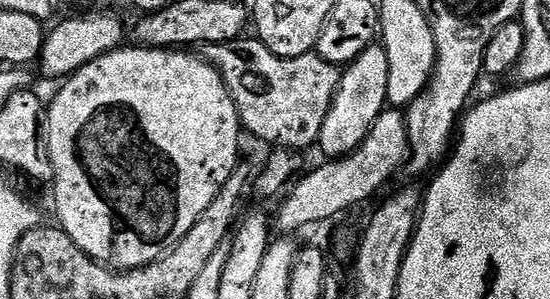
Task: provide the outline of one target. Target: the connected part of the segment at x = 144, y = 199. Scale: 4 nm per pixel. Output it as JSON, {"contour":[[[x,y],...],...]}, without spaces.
{"contour":[[[121,46],[115,52],[108,52],[104,56],[98,57],[94,62],[90,62],[86,66],[82,66],[77,72],[72,73],[63,81],[64,84],[60,88],[60,93],[53,98],[52,104],[47,105],[48,110],[48,149],[50,150],[50,162],[52,163],[52,179],[50,187],[56,191],[56,216],[59,227],[64,229],[65,234],[71,238],[84,251],[89,258],[98,264],[103,264],[105,268],[110,268],[114,272],[132,272],[136,268],[145,268],[147,264],[155,264],[164,253],[169,252],[180,239],[190,230],[190,226],[194,226],[194,222],[198,222],[198,218],[202,214],[202,210],[206,210],[210,206],[210,202],[214,202],[214,198],[222,190],[222,186],[226,182],[226,178],[230,178],[230,174],[238,167],[236,160],[240,156],[240,136],[242,137],[242,125],[240,123],[240,115],[236,109],[234,98],[228,93],[228,87],[224,85],[224,78],[214,65],[208,63],[207,60],[199,55],[187,56],[189,53],[184,50],[169,50],[167,48],[141,48],[139,46]]]}

